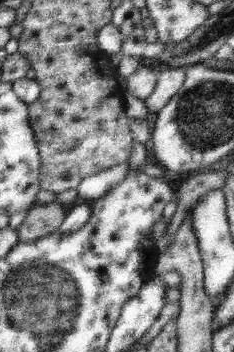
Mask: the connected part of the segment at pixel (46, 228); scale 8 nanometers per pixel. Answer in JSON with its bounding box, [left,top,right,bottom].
[16,203,65,242]

